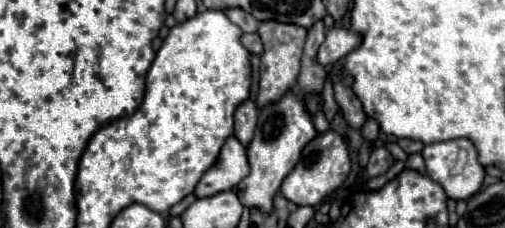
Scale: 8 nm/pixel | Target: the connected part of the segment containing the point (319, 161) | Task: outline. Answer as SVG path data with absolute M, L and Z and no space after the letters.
M325 131L325 133L319 133L311 143L307 143L297 167L283 179L281 193L285 199L289 199L295 205L317 205L331 191L341 187L349 171L351 171L351 161L349 161L349 151L343 137L335 131Z

